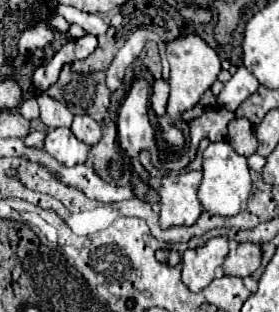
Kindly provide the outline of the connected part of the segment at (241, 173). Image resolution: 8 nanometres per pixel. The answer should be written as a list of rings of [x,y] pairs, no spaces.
[[[213,142],[203,152],[203,180],[199,186],[199,202],[203,210],[219,216],[235,216],[245,210],[251,194],[251,176],[247,158],[237,154],[229,142]]]

